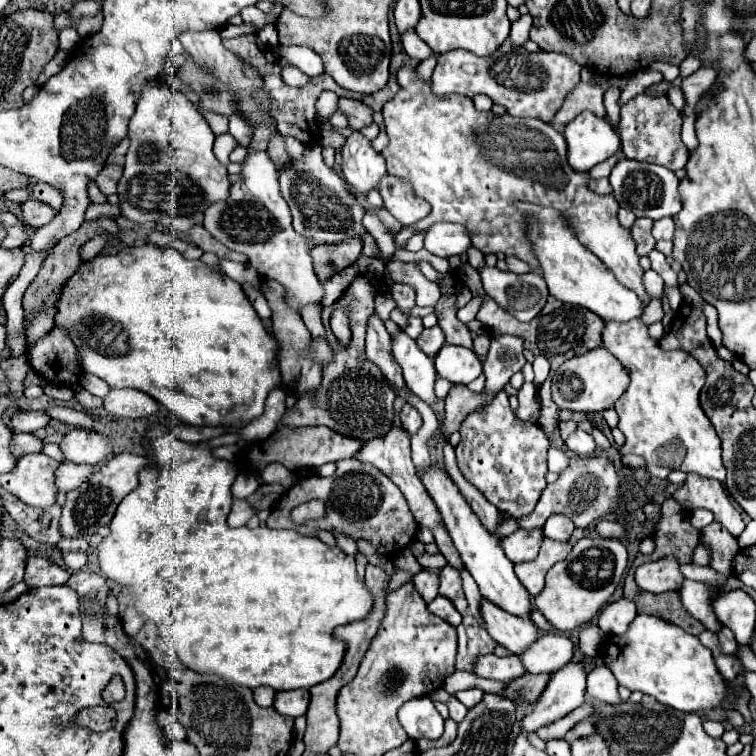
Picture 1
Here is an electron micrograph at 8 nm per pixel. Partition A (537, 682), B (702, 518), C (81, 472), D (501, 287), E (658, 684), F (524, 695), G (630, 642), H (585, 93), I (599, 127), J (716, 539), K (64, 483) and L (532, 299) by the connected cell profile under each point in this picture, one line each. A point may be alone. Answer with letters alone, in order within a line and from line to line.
A F
B
C K
D L
E G
H
I
J

